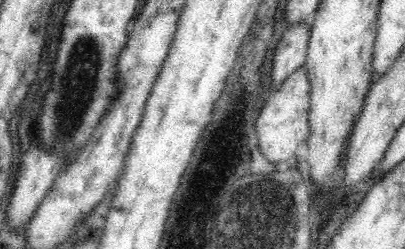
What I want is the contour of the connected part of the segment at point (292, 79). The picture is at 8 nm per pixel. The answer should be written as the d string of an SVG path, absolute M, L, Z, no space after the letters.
M297 67L283 82L281 89L271 92L266 98L261 114L257 118L257 140L261 153L273 164L283 162L295 156L295 150L302 140L308 138L308 110L310 104L311 85L307 69Z

